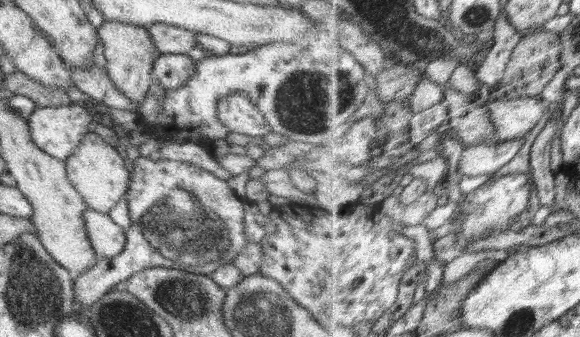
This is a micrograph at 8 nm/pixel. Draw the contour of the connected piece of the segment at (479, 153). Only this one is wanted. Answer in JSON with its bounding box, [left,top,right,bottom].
[458,136,528,178]

